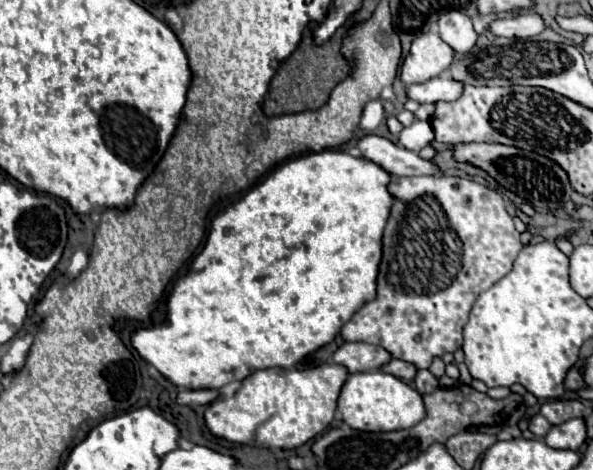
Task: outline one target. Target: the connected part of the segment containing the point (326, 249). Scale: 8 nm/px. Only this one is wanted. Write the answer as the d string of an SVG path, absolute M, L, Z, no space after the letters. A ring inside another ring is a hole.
M341 151L309 153L307 157L301 155L297 159L285 161L263 183L251 189L245 197L241 197L239 201L231 203L229 207L221 209L215 215L215 219L211 221L211 231L207 235L205 247L201 249L199 255L193 257L187 273L175 281L173 289L167 295L165 321L135 329L131 333L133 349L139 353L143 361L151 363L175 387L199 391L199 389L221 389L229 383L239 383L253 371L267 369L267 367L289 369L291 365L299 363L305 355L331 343L339 335L343 323L347 323L347 319L351 319L351 315L363 303L375 299L375 279L377 279L379 259L381 259L381 235L389 217L389 209L391 209L391 195L387 193L389 181L391 181L389 173L383 171L379 165L363 157L351 157Z

